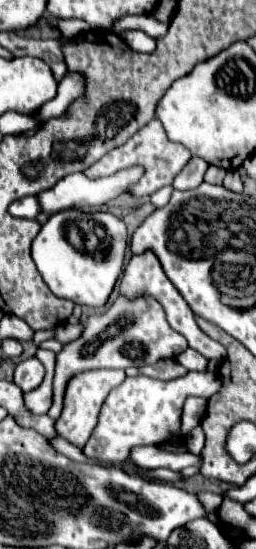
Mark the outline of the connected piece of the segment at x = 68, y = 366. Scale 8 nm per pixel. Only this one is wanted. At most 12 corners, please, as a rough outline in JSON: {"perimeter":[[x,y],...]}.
{"perimeter":[[118,297],[58,353],[54,403],[90,369],[176,359],[186,339],[150,297]]}

